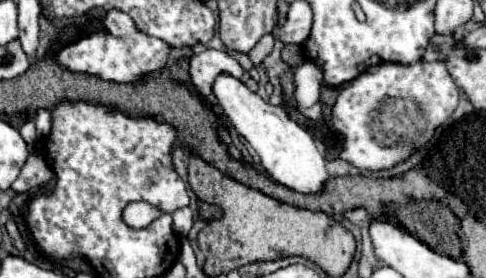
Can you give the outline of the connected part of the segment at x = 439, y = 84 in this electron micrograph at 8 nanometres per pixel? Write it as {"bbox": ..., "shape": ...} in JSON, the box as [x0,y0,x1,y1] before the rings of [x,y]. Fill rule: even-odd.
{"bbox":[333,59,459,171],"shape":[[[421,59],[413,65],[379,65],[377,71],[353,79],[339,91],[333,105],[333,133],[341,147],[339,157],[363,171],[391,169],[425,145],[435,129],[453,115],[457,103],[459,89],[447,73],[445,61],[429,63]]]}

